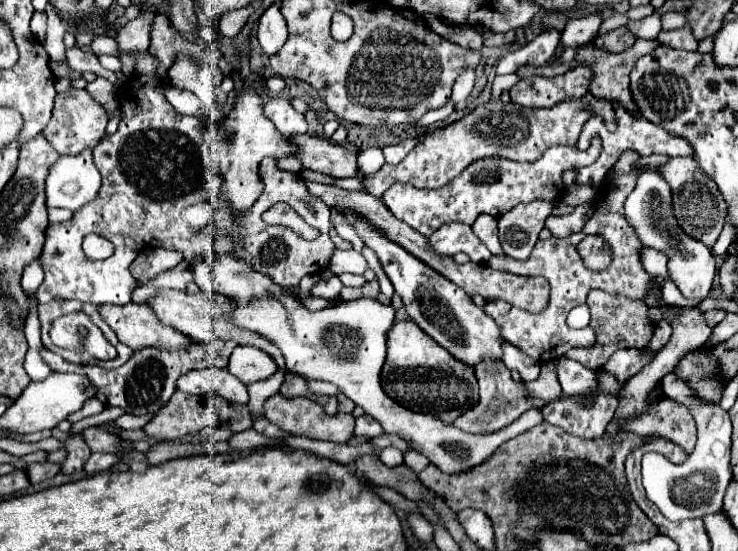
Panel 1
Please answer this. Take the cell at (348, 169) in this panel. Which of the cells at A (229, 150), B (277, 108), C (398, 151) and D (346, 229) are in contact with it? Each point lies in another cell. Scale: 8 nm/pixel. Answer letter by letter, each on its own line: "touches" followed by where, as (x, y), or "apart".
A: touches (296, 145)
B: touches (297, 134)
C: apart
D: apart

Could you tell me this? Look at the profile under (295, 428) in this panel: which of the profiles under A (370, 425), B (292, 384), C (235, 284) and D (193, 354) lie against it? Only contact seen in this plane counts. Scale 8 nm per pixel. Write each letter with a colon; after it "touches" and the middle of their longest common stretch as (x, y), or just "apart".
A: touches (353, 426)
B: touches (290, 396)
C: touches (266, 400)
D: apart

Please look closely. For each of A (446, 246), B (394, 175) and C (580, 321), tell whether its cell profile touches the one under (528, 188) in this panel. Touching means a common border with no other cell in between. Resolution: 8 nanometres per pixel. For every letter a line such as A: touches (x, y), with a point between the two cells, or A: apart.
A: touches (449, 222)
B: touches (473, 161)
C: apart

